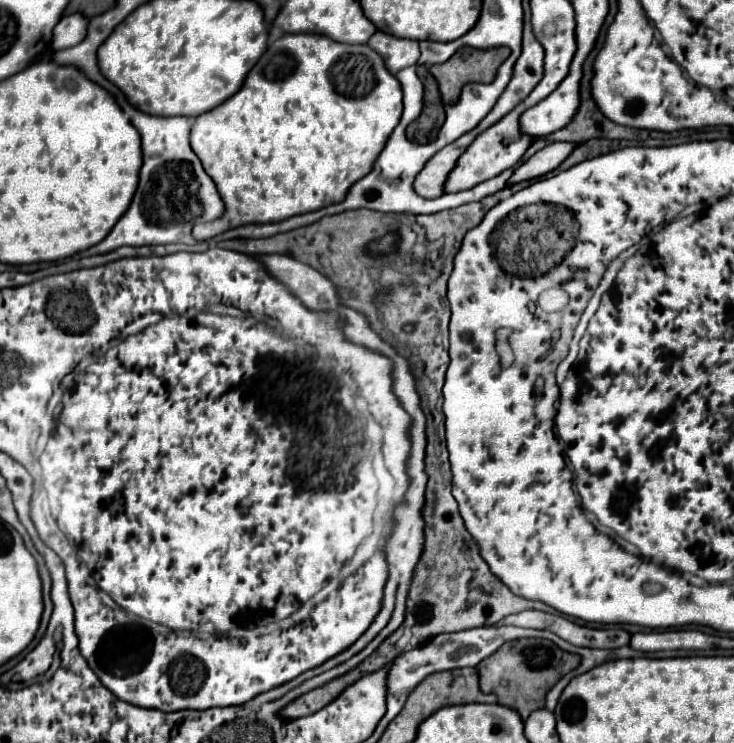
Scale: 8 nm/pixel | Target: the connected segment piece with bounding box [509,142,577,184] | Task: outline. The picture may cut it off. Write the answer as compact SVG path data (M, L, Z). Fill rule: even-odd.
M549 142L543 150L539 150L535 156L531 156L525 164L521 164L515 170L509 184L521 182L521 180L533 180L549 174L575 150L575 146L577 146L575 142Z

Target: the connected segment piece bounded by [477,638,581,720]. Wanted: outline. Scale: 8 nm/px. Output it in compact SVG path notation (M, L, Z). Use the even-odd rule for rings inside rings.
M523 638L523 640L513 640L503 644L495 654L485 658L477 670L479 670L479 680L481 680L481 690L485 694L497 694L499 704L515 708L521 718L525 720L533 710L543 708L545 694L559 682L559 678L579 666L579 656L563 652L557 648L551 640L543 638Z

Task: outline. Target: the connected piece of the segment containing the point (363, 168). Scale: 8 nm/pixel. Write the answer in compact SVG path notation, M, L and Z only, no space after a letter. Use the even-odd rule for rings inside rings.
M283 34L269 44L237 94L193 120L191 148L225 202L225 214L219 220L193 226L193 238L209 240L227 228L249 222L279 222L341 202L351 184L371 170L389 134L399 124L401 112L403 90L399 80L367 44L341 44L321 34Z

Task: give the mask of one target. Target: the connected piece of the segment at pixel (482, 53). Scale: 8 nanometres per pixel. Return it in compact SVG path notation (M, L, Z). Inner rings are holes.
M501 46L495 50L475 50L463 48L445 64L435 64L431 74L439 82L439 92L447 106L453 106L459 100L461 88L471 82L471 74L485 74L487 80L487 66L489 66L489 82L493 82L497 68L509 58L509 48Z

